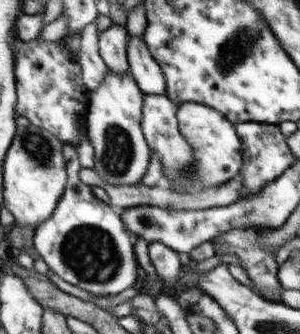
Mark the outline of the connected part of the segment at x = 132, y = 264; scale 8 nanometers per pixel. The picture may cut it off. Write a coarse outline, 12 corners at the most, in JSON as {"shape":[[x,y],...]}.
{"shape":[[77,176],[34,249],[65,282],[99,297],[137,282],[119,216]]}

